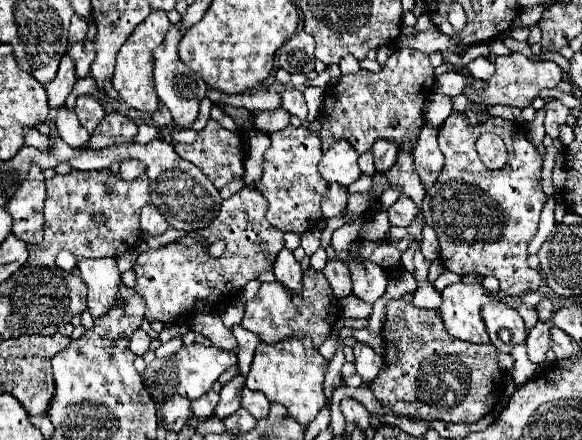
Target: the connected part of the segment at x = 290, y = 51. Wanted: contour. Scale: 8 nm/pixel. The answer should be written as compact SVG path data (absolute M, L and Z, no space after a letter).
M296 32L282 48L280 48L280 56L278 56L278 62L280 66L290 72L290 74L296 74L296 72L312 72L314 70L314 48L316 48L316 42L310 34L306 32Z

